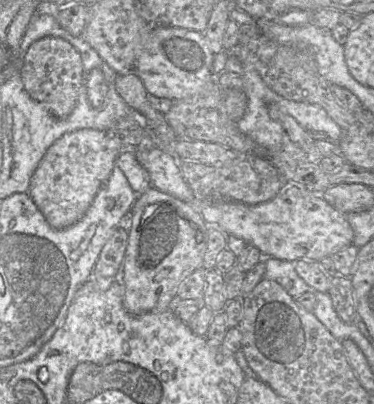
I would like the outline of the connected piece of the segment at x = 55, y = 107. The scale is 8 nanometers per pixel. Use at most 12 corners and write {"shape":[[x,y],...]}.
{"shape":[[59,37],[32,43],[19,75],[57,119],[85,86],[79,52]]}

